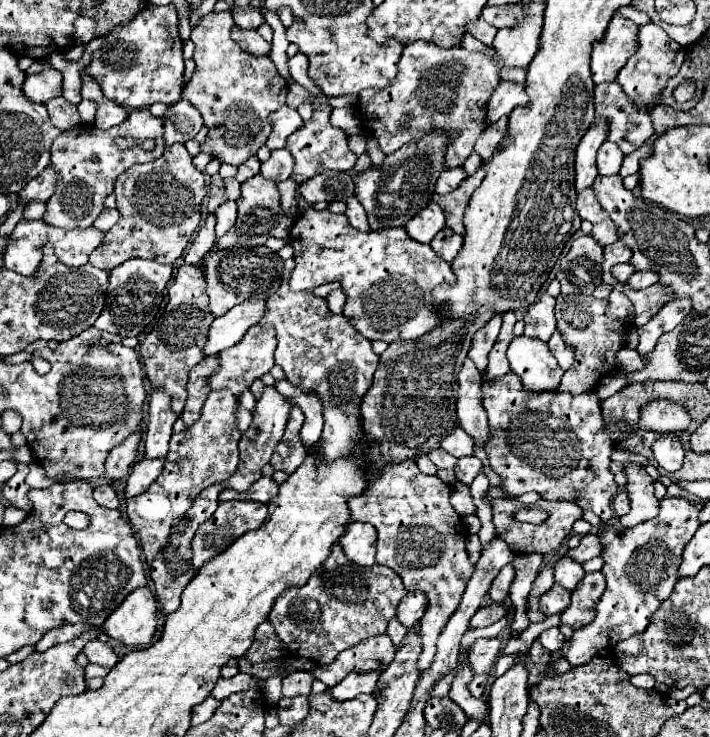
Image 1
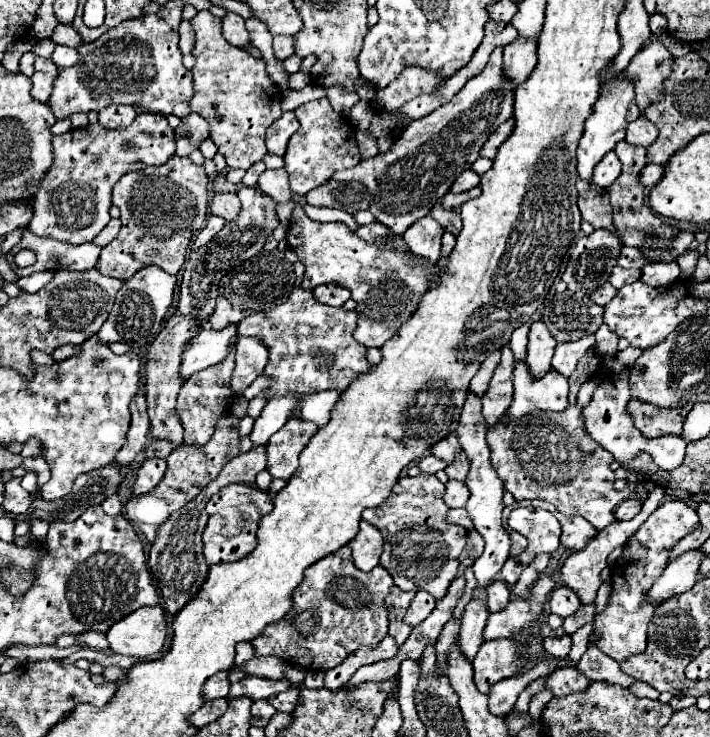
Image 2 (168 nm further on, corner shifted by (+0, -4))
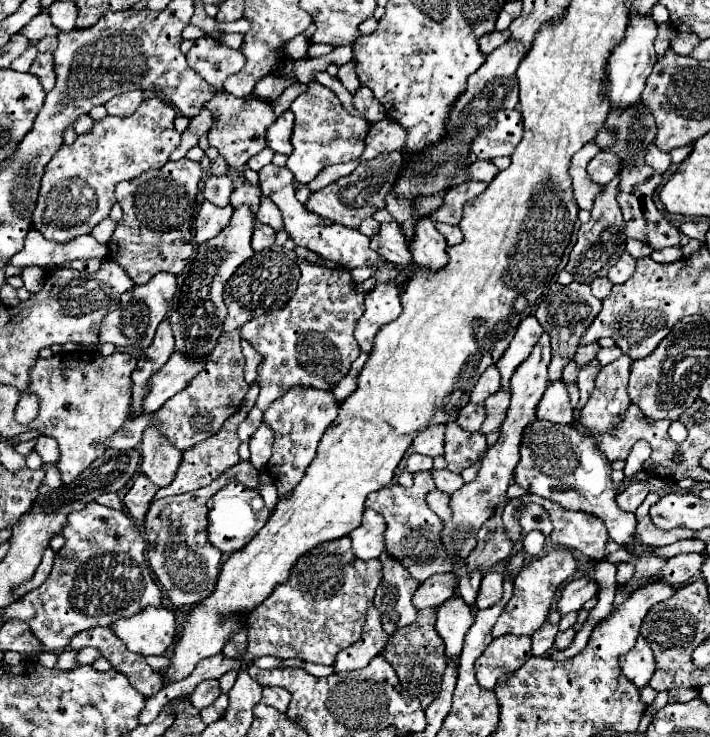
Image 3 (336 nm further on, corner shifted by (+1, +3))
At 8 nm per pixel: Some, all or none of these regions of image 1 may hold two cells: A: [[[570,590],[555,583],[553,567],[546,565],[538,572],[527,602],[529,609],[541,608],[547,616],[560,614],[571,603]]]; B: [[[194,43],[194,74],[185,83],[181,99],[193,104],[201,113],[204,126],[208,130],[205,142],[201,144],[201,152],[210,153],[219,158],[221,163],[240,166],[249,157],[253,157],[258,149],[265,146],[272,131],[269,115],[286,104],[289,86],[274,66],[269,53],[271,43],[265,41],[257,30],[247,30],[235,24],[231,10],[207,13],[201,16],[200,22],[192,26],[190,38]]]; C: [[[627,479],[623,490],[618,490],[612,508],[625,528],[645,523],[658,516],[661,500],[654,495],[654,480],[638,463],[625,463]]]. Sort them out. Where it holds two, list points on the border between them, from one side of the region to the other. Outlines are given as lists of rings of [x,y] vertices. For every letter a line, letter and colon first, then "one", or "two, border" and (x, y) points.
A: two, border (554, 581), (550, 588), (539, 598), (540, 606)
B: two, border (235, 24), (231, 28), (230, 35), (242, 48), (257, 56), (268, 56)
C: two, border (624, 489), (629, 499), (630, 508), (620, 517)

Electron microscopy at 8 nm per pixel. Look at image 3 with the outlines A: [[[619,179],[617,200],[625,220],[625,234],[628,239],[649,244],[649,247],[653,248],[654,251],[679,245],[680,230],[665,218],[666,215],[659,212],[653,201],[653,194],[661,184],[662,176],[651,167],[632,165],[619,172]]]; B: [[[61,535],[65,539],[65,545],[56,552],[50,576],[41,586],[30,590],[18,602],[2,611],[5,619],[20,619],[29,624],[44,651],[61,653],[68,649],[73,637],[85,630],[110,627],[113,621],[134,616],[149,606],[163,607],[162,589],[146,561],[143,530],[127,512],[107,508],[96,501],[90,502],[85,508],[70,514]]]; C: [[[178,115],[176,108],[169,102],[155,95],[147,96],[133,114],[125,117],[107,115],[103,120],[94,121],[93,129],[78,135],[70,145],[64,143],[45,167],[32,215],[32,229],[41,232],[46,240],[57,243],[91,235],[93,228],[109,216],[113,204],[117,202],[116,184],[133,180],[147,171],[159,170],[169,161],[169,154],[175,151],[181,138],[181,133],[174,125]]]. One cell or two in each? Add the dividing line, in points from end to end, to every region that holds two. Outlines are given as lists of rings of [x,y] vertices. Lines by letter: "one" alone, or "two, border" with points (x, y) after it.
A: one
B: one
C: one

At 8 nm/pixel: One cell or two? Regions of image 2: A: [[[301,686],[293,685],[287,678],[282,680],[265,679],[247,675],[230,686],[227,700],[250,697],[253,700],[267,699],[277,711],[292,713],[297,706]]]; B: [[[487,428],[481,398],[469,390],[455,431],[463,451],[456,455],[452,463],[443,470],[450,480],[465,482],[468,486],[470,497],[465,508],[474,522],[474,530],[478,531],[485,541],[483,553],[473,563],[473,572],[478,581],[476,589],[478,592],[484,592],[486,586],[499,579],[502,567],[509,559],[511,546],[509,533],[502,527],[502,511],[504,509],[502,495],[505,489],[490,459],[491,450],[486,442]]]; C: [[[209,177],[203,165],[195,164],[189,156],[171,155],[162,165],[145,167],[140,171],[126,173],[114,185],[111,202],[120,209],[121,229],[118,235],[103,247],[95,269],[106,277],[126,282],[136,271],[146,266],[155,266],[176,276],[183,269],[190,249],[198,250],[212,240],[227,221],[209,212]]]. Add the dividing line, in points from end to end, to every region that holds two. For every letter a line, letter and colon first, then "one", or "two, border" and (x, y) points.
A: two, border (293, 686), (273, 693), (266, 698)
B: two, border (463, 449), (469, 461), (469, 470), (465, 482)
C: two, border (210, 213), (206, 217), (204, 226), (193, 237), (190, 248)

